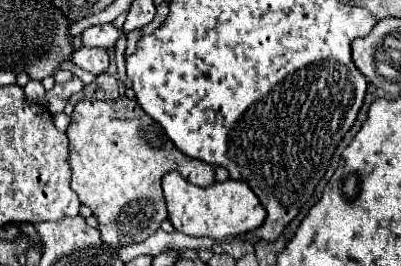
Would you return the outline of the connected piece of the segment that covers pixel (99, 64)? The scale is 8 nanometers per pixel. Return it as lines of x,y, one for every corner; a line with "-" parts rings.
81,46
81,48
71,56
71,60
73,60
79,68
83,68
83,70
95,74
95,76
107,72
107,68
109,68
109,54
107,54
105,48
85,48
85,46

